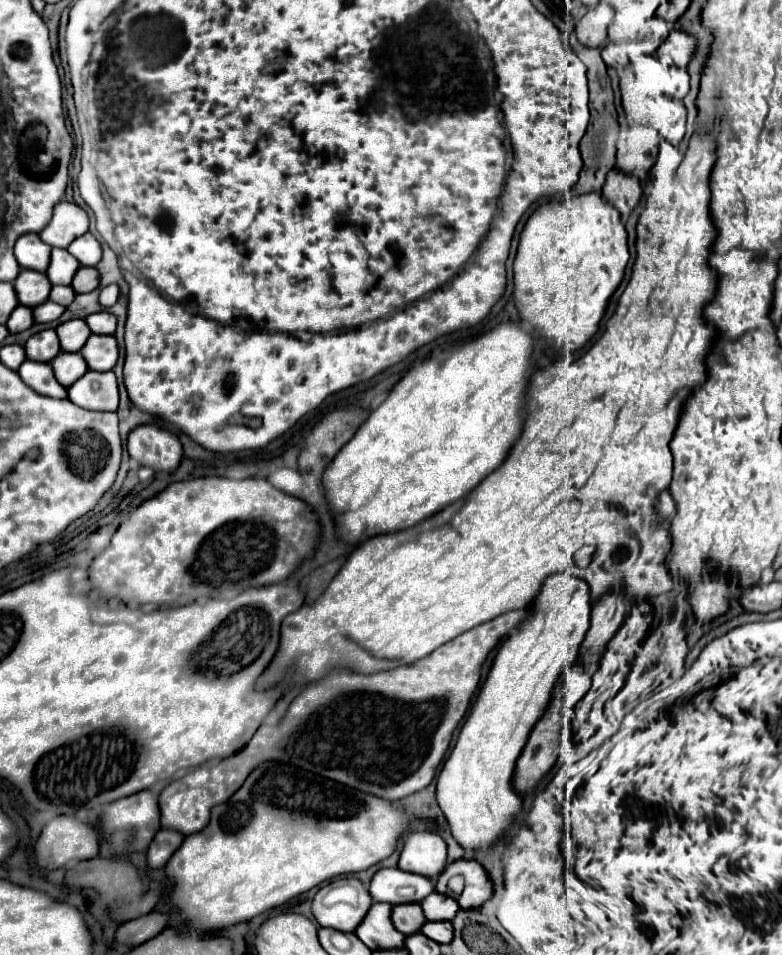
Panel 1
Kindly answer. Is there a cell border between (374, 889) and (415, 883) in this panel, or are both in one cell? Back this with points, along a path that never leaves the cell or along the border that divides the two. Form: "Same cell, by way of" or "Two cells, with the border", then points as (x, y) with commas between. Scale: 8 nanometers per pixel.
Same cell, by way of (394, 880)

